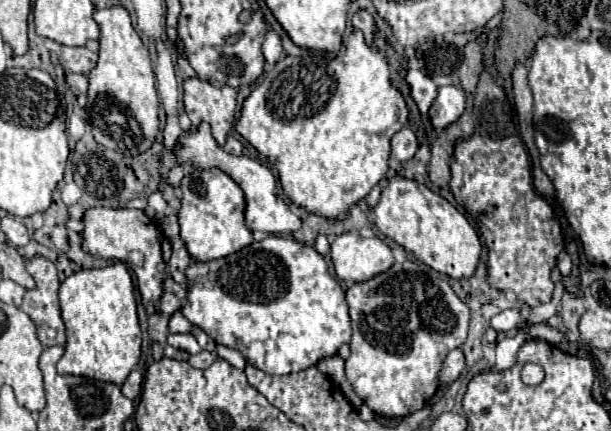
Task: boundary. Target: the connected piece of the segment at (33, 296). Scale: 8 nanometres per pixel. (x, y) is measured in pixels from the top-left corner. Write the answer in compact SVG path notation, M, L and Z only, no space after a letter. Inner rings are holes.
M35 257L35 259L31 259L27 263L27 271L35 280L36 287L25 293L20 308L33 319L37 329L37 337L39 337L39 341L45 347L65 345L65 341L67 341L67 337L65 337L65 323L61 319L61 305L59 305L58 297L61 282L55 265L51 265L51 261L47 261L45 257Z

